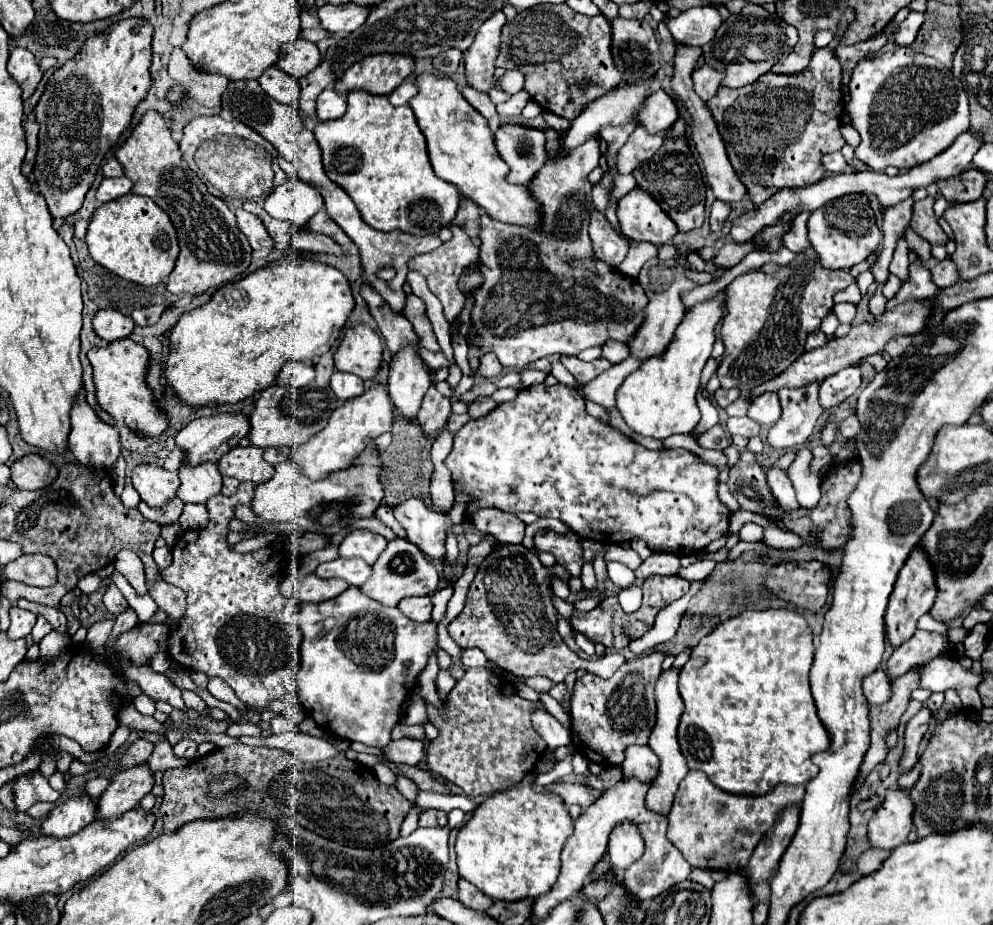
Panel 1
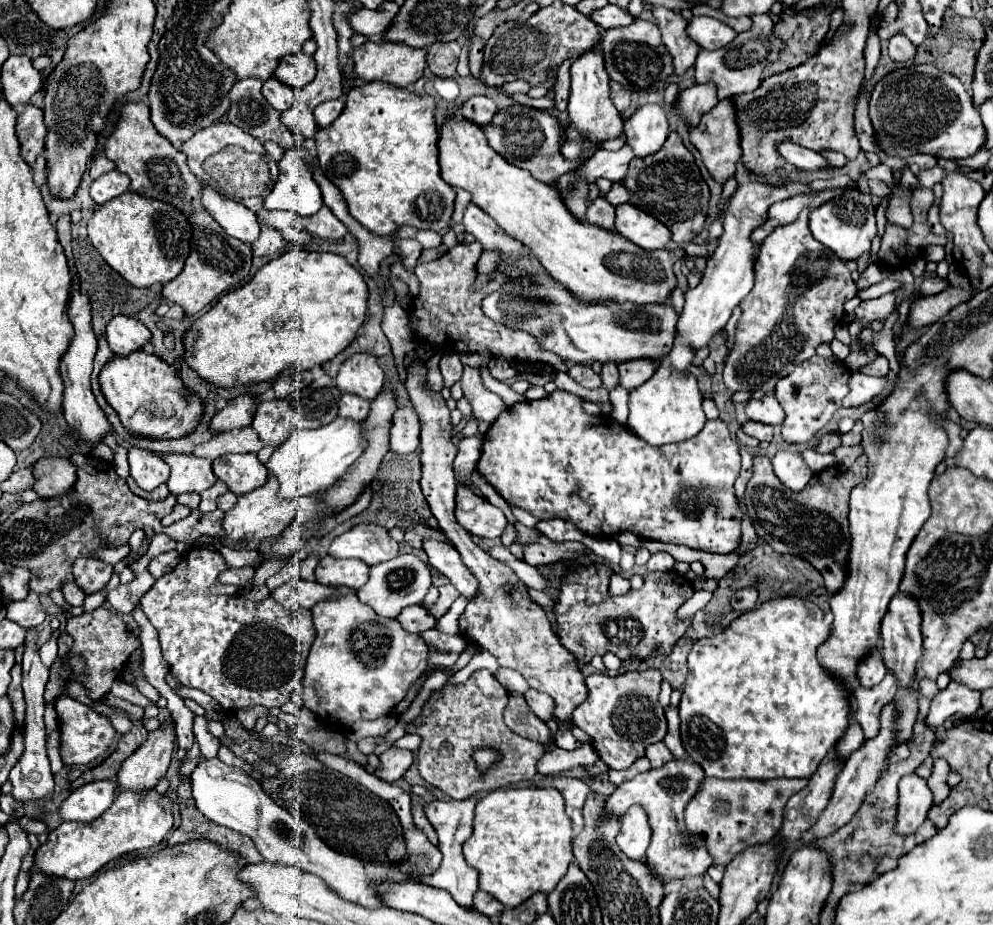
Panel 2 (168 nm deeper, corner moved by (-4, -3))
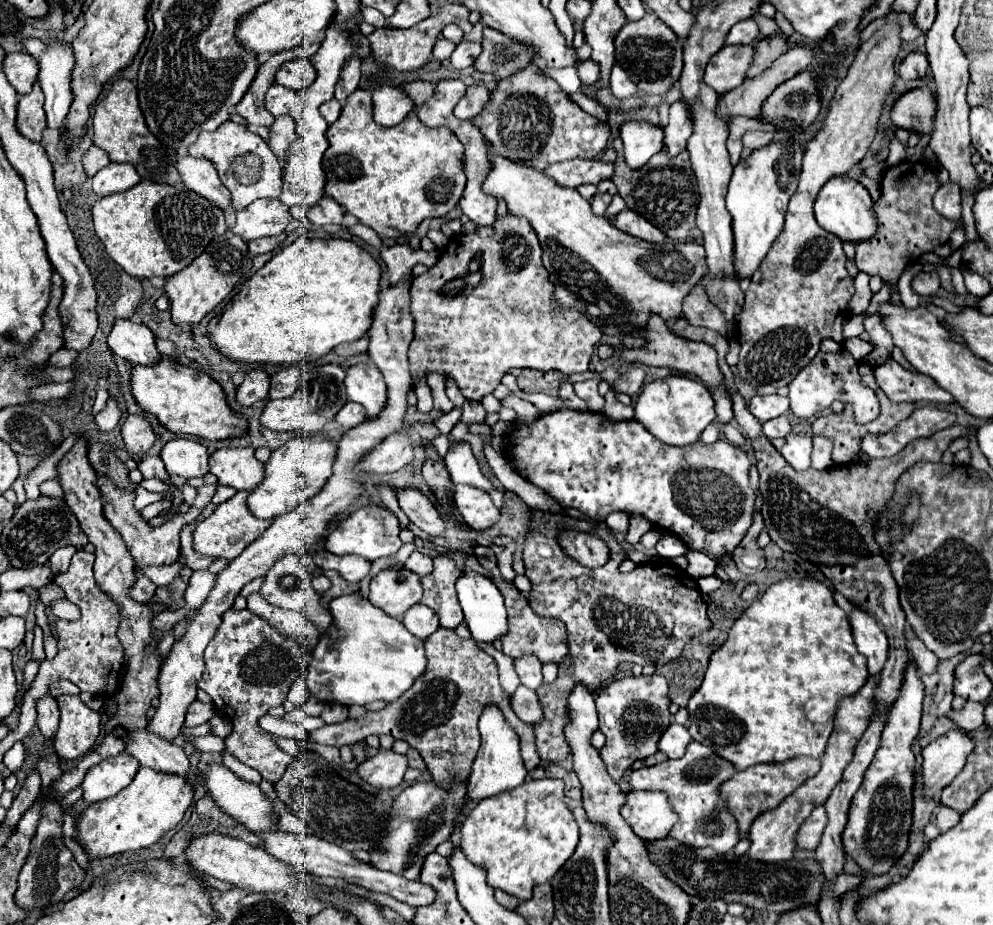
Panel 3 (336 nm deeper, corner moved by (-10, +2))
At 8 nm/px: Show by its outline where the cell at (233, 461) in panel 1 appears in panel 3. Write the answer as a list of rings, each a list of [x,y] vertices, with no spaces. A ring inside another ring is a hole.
[[[220,448],[210,456],[210,472],[218,478],[218,484],[232,486],[236,490],[254,490],[266,476],[264,464],[254,456],[254,448]]]

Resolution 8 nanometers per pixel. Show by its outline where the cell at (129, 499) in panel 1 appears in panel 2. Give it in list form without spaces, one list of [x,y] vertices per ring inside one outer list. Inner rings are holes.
[[[118,445],[116,449],[116,455],[114,455],[114,465],[116,465],[116,473],[120,477],[128,477],[128,461],[126,461],[126,447]]]

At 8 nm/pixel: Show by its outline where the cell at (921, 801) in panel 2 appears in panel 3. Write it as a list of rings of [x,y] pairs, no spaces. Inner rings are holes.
[[[952,730],[922,750],[924,764],[920,776],[922,796],[926,800],[932,800],[936,790],[946,788],[962,772],[966,756],[972,752],[972,748],[974,744],[966,734]]]

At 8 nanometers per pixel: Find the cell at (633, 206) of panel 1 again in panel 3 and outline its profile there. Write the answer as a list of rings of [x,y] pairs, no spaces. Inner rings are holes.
[[[630,208],[618,212],[614,218],[614,224],[622,232],[628,232],[630,236],[636,236],[636,238],[646,240],[646,242],[664,242],[666,240],[666,234],[662,230],[658,230],[652,222],[648,222],[644,216],[636,214]]]

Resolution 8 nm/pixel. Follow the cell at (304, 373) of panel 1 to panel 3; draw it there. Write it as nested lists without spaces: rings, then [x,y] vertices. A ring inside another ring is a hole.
[[[288,366],[280,372],[276,372],[270,382],[270,398],[288,398],[296,392],[300,380],[300,368],[298,366]]]

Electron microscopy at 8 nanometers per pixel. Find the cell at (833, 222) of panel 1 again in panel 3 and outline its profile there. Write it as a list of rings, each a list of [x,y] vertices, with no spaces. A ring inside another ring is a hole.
[[[834,176],[830,184],[826,184],[814,204],[816,222],[830,234],[838,236],[842,242],[860,242],[870,240],[876,234],[876,212],[874,202],[870,198],[870,192],[862,186],[862,182],[850,178],[850,176]]]

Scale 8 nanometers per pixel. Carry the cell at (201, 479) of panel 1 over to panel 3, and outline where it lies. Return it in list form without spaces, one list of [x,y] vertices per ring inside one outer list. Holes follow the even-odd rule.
[[[174,438],[160,452],[168,474],[182,478],[198,478],[208,474],[208,450],[190,438]]]

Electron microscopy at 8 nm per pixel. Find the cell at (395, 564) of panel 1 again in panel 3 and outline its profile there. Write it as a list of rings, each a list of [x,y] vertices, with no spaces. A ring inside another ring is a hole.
[[[384,568],[370,582],[368,600],[392,618],[402,618],[424,594],[422,578],[408,568]]]

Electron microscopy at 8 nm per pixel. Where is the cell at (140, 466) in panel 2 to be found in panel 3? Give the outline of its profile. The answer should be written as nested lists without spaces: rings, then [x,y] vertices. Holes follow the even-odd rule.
[[[128,416],[122,426],[122,438],[126,444],[126,450],[134,458],[136,464],[140,464],[146,458],[146,452],[154,446],[156,434],[152,432],[148,420],[142,416]]]

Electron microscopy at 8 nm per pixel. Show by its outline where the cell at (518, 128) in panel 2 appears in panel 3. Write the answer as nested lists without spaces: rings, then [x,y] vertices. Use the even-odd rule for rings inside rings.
[[[534,62],[522,72],[502,78],[498,88],[492,92],[492,100],[484,106],[484,112],[474,118],[474,122],[496,154],[536,170],[544,170],[550,164],[564,160],[596,158],[606,150],[610,136],[610,126],[606,122],[590,116],[574,104],[568,94],[564,94],[552,78],[544,76]]]

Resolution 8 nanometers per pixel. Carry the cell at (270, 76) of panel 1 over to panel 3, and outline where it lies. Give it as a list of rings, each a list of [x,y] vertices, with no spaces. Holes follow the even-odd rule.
[[[272,84],[266,92],[266,108],[274,114],[274,116],[282,116],[288,114],[292,110],[292,106],[296,104],[298,94],[292,92],[290,88],[284,88],[280,84]]]

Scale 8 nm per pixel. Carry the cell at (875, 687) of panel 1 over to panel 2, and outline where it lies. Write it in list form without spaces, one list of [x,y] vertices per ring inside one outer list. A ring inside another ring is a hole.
[[[880,647],[874,649],[874,653],[870,653],[870,657],[866,657],[866,661],[862,661],[862,665],[858,665],[858,679],[860,679],[860,685],[864,685],[864,687],[878,685],[886,673],[888,673],[888,669],[882,661]]]

